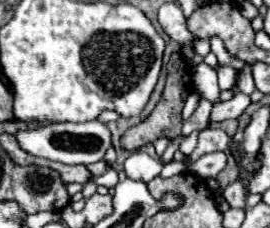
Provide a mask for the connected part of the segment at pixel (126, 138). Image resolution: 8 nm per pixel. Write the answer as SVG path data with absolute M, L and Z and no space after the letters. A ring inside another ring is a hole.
M173 54L169 64L167 64L167 84L165 84L165 90L163 90L163 96L159 100L159 104L155 106L155 110L137 126L129 128L123 136L121 136L121 146L125 150L139 150L141 146L145 144L151 144L155 142L157 138L177 138L181 134L181 110L183 110L183 104L189 96L189 88L191 86L191 80L189 80L189 66L181 60L179 54Z

